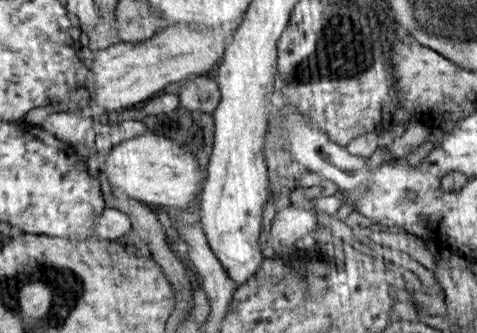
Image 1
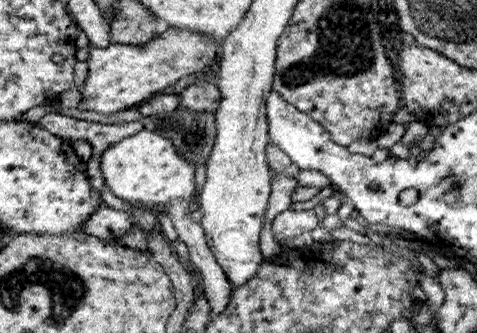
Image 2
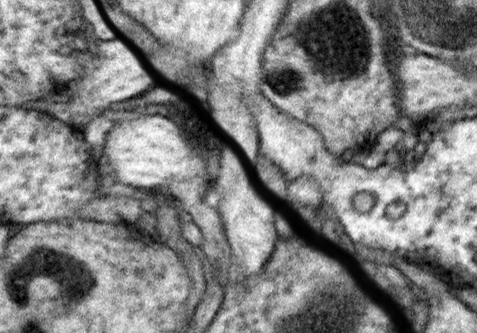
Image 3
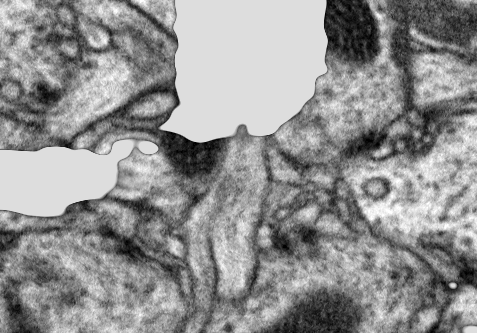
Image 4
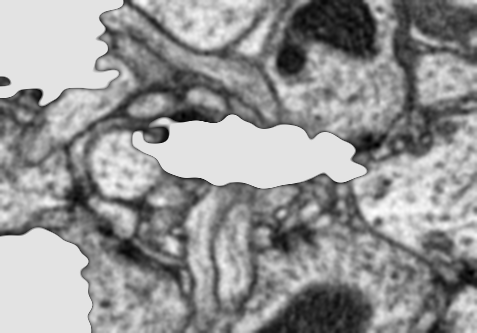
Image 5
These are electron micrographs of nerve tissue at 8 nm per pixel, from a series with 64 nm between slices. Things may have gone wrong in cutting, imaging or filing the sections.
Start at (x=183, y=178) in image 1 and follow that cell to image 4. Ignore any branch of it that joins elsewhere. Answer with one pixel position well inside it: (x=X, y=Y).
(x=129, y=165)

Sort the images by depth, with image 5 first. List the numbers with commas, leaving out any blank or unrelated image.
5, 4, 3, 2, 1

